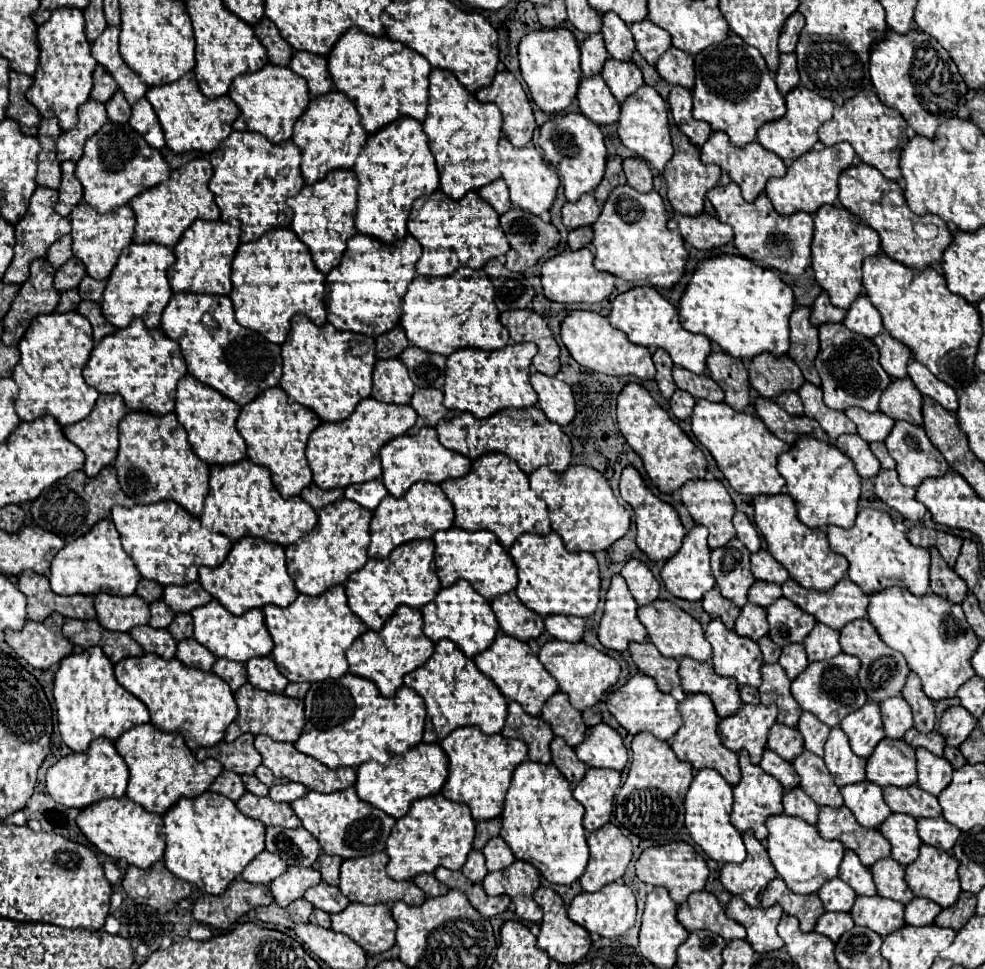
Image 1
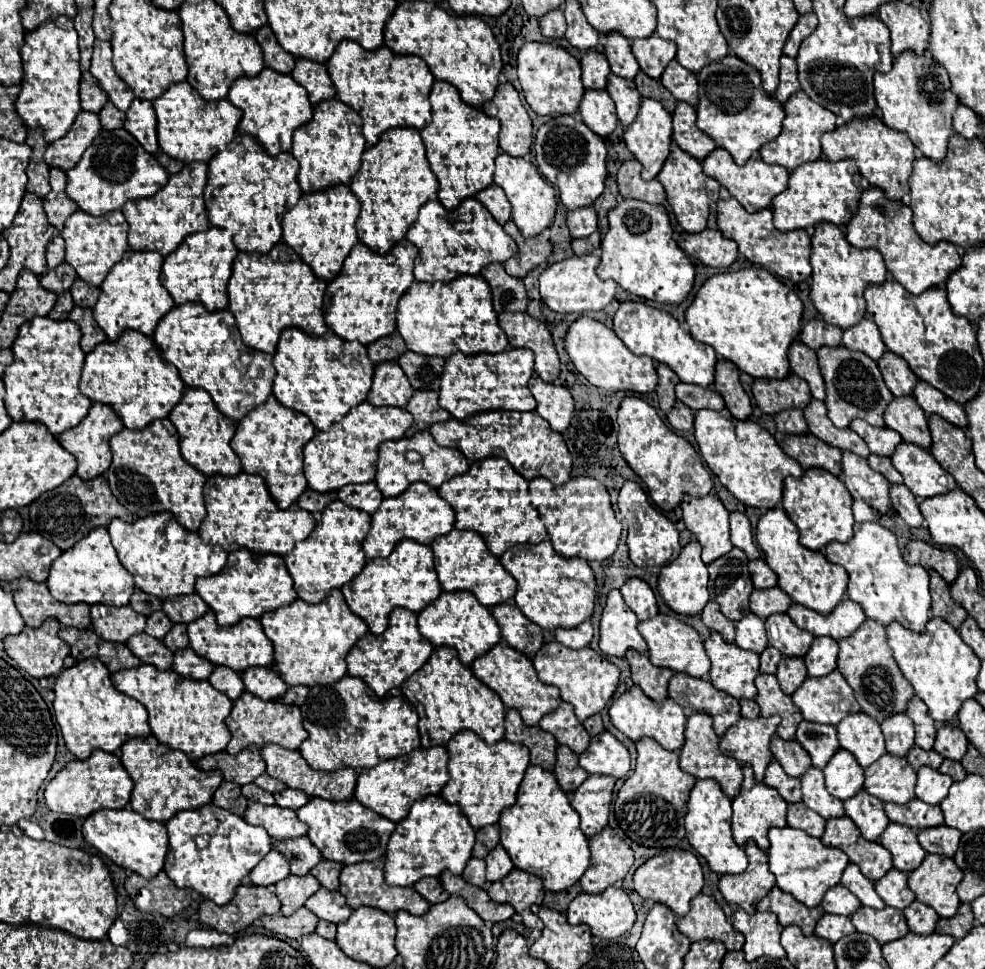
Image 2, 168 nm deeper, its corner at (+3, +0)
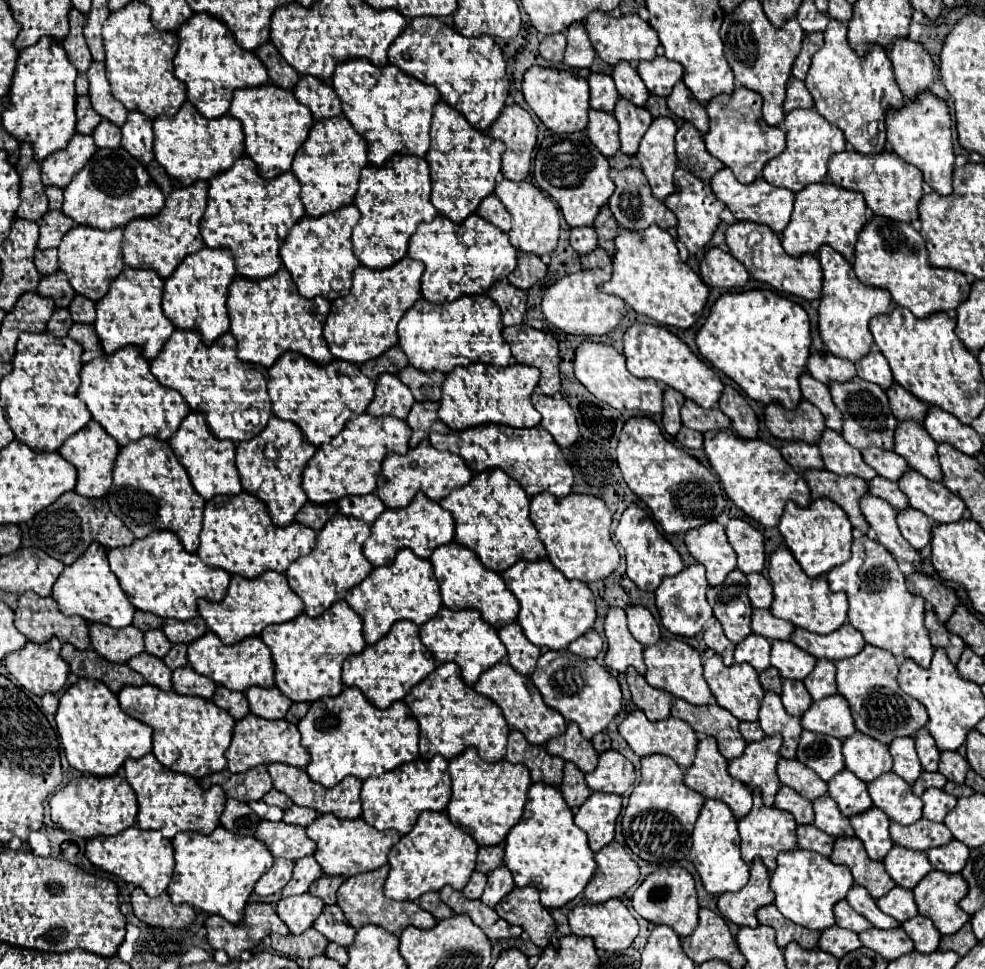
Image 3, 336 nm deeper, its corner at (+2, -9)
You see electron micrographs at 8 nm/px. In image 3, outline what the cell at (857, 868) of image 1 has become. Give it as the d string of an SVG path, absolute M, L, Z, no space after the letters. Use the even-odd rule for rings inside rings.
M854 885L850 889L850 893L846 895L846 901L854 907L854 911L858 911L860 915L864 915L878 929L892 929L892 927L900 925L896 919L892 919L890 915L882 913L876 907L876 901L870 897L870 893L862 885Z

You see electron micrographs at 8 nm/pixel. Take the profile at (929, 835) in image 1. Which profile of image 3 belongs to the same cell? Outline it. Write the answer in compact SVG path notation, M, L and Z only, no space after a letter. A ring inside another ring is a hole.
M952 841L950 845L942 845L938 849L928 849L928 859L934 869L948 871L948 873L960 873L966 859L968 859L968 847L960 841Z

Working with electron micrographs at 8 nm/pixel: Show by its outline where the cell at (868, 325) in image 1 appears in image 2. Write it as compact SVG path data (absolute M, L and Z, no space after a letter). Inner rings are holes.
M865 316L861 324L849 328L843 334L843 346L853 352L863 352L871 360L879 360L885 354L885 344L879 336L879 328L873 324L869 316Z

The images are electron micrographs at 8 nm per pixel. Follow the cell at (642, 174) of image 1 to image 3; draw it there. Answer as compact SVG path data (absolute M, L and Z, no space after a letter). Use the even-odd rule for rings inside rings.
M628 167L624 171L618 171L614 175L614 185L616 185L616 191L610 197L610 209L612 209L612 215L616 217L620 227L640 231L640 229L646 229L652 223L656 223L662 229L668 229L668 227L676 225L674 213L664 205L664 201L658 201L652 195L648 181L646 181L644 173L638 167Z

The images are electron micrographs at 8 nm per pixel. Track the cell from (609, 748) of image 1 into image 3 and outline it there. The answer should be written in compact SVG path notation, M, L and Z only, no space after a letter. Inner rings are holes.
M614 749L604 751L598 759L596 769L586 773L586 783L592 791L618 795L622 795L634 783L634 779L634 765Z

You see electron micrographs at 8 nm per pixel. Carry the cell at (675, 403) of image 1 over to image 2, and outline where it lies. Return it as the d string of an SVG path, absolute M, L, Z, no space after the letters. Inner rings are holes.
M675 404L673 410L667 414L667 420L669 424L675 428L675 430L693 430L693 420L695 420L695 412L685 408L685 404Z

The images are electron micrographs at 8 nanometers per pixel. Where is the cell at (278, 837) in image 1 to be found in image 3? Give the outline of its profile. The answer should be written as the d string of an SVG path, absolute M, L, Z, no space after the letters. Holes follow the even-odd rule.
M312 855L302 857L294 863L294 875L288 881L288 885L282 889L282 895L300 895L306 893L308 887L312 885L312 881L316 881L322 875L320 865L316 863L316 859Z

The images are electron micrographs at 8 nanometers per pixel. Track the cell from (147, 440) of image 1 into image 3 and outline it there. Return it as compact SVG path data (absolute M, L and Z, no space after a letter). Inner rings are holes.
M144 437L120 447L114 463L114 483L106 499L112 513L136 535L136 539L142 539L156 529L166 529L180 537L186 551L194 553L198 549L206 501L192 487L186 469L178 463L168 441Z

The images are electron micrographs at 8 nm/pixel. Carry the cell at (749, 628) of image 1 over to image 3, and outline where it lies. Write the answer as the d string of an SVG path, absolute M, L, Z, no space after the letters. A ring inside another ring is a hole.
M750 633L744 641L736 645L734 653L736 663L750 663L758 673L770 667L770 641Z

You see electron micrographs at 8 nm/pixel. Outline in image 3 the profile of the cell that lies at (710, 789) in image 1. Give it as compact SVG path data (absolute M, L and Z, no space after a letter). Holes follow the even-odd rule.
M706 799L704 807L700 809L698 821L694 823L690 859L696 865L696 871L702 877L706 891L712 895L740 891L748 883L750 867L740 857L740 837L736 829L736 817L732 815L726 803L718 799Z

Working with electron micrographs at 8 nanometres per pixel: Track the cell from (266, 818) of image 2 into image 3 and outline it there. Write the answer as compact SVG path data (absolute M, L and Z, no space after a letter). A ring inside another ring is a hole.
M266 819L260 821L254 837L264 841L274 857L284 857L290 861L312 855L316 849L314 841L306 835L304 827L286 825L284 821L278 821L278 823L272 823Z

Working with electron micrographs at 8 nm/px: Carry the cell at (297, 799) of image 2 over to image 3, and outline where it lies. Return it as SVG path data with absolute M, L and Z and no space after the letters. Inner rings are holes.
M292 805L290 809L284 811L284 823L292 823L292 825L310 825L314 819L316 819L316 811L314 809L308 809L308 807L300 807L300 805Z

